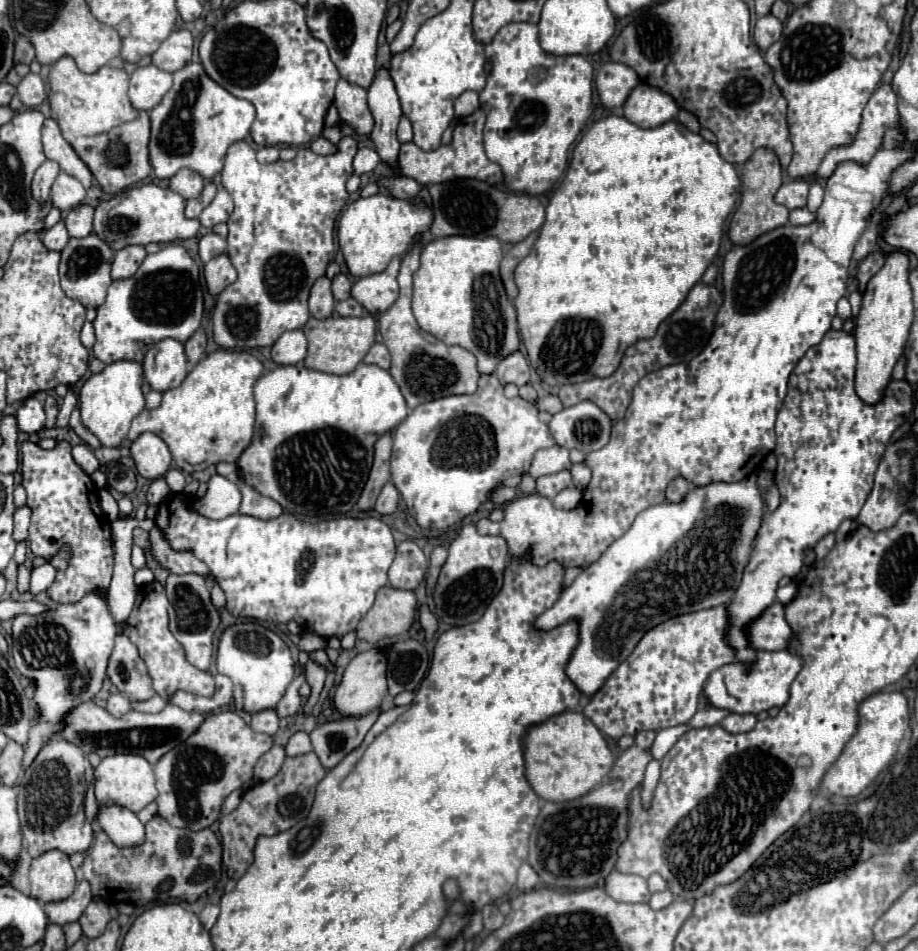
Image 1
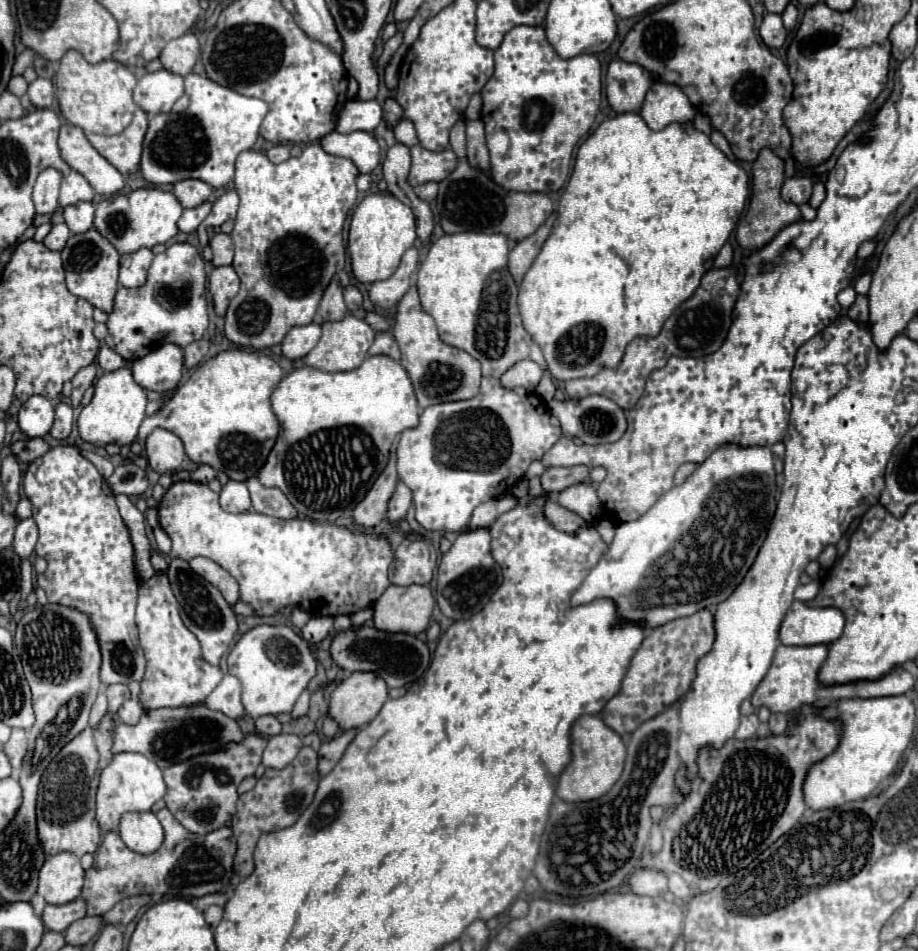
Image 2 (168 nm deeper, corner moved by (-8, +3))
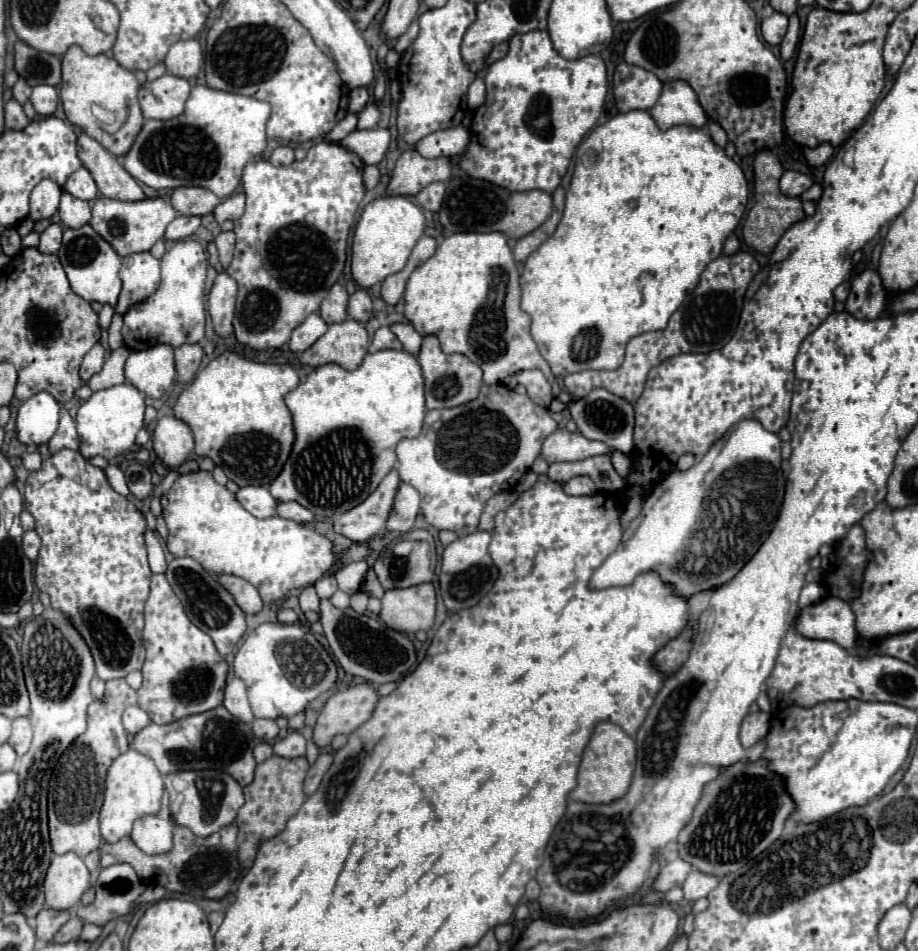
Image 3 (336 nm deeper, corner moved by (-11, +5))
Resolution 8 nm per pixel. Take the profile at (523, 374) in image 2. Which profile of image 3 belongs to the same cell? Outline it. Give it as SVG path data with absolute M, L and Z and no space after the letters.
M524 369L520 373L514 373L512 377L506 377L504 383L520 383L528 389L528 395L532 397L532 401L536 401L542 407L548 407L552 401L552 389L548 379L544 377L542 371L538 369Z

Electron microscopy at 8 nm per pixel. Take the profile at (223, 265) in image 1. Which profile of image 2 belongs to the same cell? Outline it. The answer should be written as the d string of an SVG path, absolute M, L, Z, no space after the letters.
M215 267L209 275L209 291L213 297L213 309L219 317L225 317L229 301L239 291L239 277L233 267Z

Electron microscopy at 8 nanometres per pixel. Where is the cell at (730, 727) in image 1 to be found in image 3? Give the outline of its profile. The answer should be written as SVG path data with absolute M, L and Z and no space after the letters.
M748 713L746 719L742 721L740 727L740 741L744 747L752 747L754 743L758 743L760 739L766 737L770 729L770 715L768 713Z

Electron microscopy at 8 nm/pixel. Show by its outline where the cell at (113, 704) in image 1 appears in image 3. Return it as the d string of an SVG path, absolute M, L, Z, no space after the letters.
M130 705L128 709L124 709L124 715L122 715L122 721L124 721L124 727L130 735L138 733L142 727L146 727L150 723L150 717L148 713L144 713L138 705Z

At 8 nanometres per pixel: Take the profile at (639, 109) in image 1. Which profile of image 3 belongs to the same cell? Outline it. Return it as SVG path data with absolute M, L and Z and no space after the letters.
M686 81L664 83L656 105L650 109L650 115L660 129L670 129L674 125L704 127L708 121L694 89Z

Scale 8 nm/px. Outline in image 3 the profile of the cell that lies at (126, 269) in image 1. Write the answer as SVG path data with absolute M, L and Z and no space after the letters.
M134 253L122 259L120 267L122 291L118 297L116 311L124 315L130 305L146 299L160 285L160 263L152 253Z

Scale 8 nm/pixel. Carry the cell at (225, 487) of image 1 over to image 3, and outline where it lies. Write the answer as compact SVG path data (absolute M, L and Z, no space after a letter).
M254 485L240 487L236 499L254 517L270 517L276 513L276 499L264 487L254 487Z

